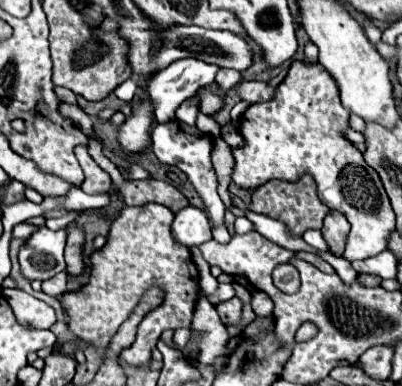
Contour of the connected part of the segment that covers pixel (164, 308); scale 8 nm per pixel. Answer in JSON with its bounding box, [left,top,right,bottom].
[61,204,199,366]

